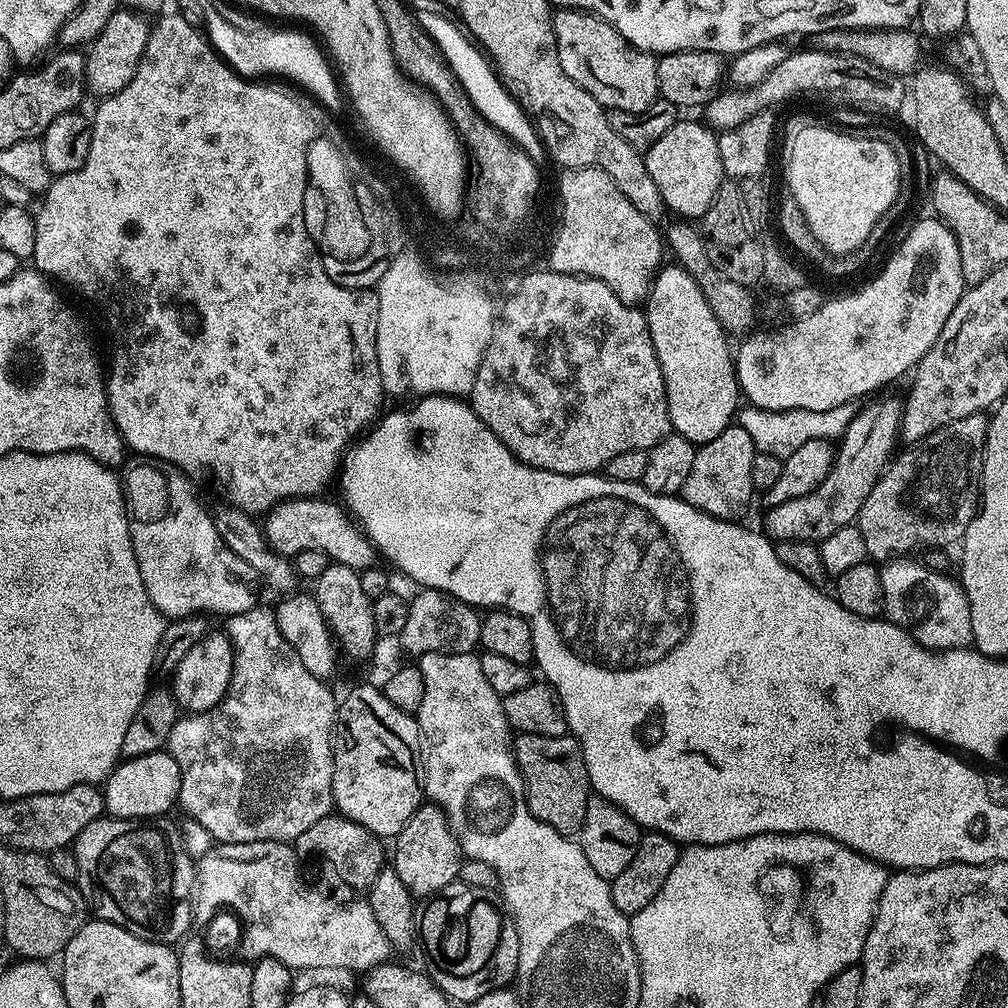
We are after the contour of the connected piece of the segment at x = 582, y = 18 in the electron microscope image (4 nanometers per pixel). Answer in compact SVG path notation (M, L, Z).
M574 8L557 11L552 17L556 45L558 46L558 62L562 62L562 70L582 86L582 90L589 92L605 110L646 110L660 96L658 90L657 57L650 52L636 48L614 26L590 12L581 12Z

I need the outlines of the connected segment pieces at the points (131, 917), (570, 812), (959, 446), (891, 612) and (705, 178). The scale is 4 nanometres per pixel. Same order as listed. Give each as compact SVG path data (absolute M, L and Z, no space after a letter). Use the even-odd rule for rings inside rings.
M105 814L82 829L74 841L80 871L78 889L93 917L121 924L136 936L172 946L189 931L188 927L193 927L194 912L191 907L184 908L180 912L180 920L172 920L168 924L172 860L164 856L163 834L148 827L152 826Z
M525 732L519 733L512 742L512 754L516 758L516 765L520 767L520 774L524 777L524 794L528 798L528 809L534 813L542 822L549 824L554 830L558 830L563 836L569 838L575 837L580 831L580 827L584 824L586 818L586 802L590 795L590 785L588 783L588 775L586 774L586 762L582 758L582 750L580 743L576 741L576 737L571 734L562 736L543 736L542 734L526 734Z
M982 412L972 416L952 419L945 428L930 433L919 444L909 447L895 457L884 470L884 475L866 494L858 517L858 527L869 557L876 562L884 562L897 554L908 554L915 544L929 544L932 548L944 548L947 544L963 541L964 531L970 526L982 499L984 479L984 447L988 437L989 417Z
M892 558L880 568L882 590L886 590L884 610L887 619L900 628L907 628L919 644L929 646L964 646L972 640L970 626L970 602L964 593L959 579L947 576L944 572L935 572L932 568L923 568L920 564L908 560L912 558Z
M699 119L676 121L654 146L643 153L646 170L650 170L650 178L658 185L658 194L662 194L665 209L669 213L677 212L677 217L688 222L699 221L710 210L720 185L726 177L722 170L722 157L718 155L718 136L707 123Z

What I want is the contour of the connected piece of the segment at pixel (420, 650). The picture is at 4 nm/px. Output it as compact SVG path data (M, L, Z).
M424 588L416 597L411 597L406 626L402 626L398 643L413 658L422 657L427 652L475 653L480 642L481 619L481 613L473 605L449 599L445 593L438 592L435 588Z

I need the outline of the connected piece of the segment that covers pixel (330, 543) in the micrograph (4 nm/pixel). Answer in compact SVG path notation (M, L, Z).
M293 498L275 504L267 513L265 520L268 521L262 524L269 545L284 557L295 558L302 550L322 550L331 563L357 570L373 567L378 552L368 532L339 503L336 505L334 501L324 499Z

